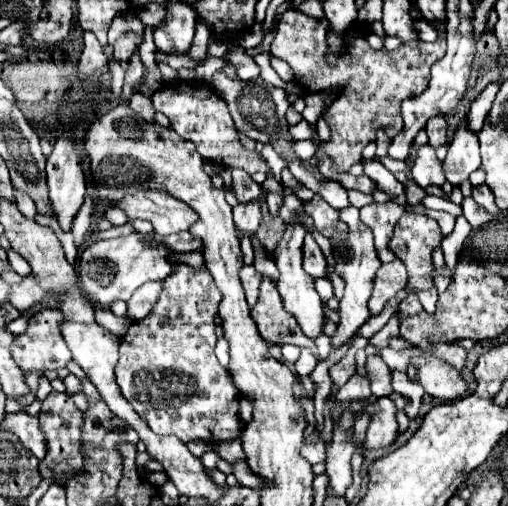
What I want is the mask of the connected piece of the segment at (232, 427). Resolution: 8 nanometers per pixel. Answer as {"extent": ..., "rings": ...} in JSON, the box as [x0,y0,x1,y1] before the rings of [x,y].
{"extent":[115,263,245,443],"rings":[[[185,263],[175,267],[175,273],[163,281],[161,295],[147,317],[129,325],[129,331],[121,337],[121,357],[115,367],[117,385],[123,397],[133,405],[139,417],[157,435],[175,435],[183,443],[201,439],[205,443],[237,439],[245,429],[239,417],[239,389],[233,385],[229,369],[221,367],[215,357],[215,315],[221,301],[221,293],[213,283],[207,269],[197,271]]]}

